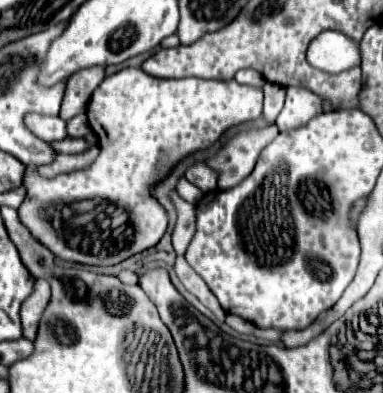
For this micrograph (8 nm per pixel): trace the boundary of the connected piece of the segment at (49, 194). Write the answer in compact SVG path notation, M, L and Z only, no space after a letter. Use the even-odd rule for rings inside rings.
M128 67L122 69L110 77L106 77L96 91L92 93L90 105L88 105L88 119L90 123L130 123L130 135L124 137L126 143L108 143L100 147L100 155L92 165L80 171L72 171L68 175L58 175L54 179L42 179L36 173L36 167L26 167L26 179L24 185L28 189L28 195L24 203L18 207L22 223L30 229L30 233L44 243L56 257L64 261L76 261L82 265L108 267L108 265L118 265L120 261L142 253L150 247L154 247L162 235L166 233L168 227L168 213L166 209L156 201L152 195L152 187L156 181L162 181L164 177L170 175L170 171L188 155L200 151L200 149L210 149L230 127L236 127L240 123L248 123L260 117L262 111L262 87L246 87L236 83L234 79L230 81L206 81L198 77L186 77L186 79L158 79L142 69ZM102 199L110 201L104 203L104 223L106 227L120 229L114 237L104 233L102 235L102 247L98 245L98 225L96 225L96 213L90 203L100 203ZM108 205L118 205L124 207L128 215L128 223L122 221L122 225L112 225L116 219L114 209L108 209Z

